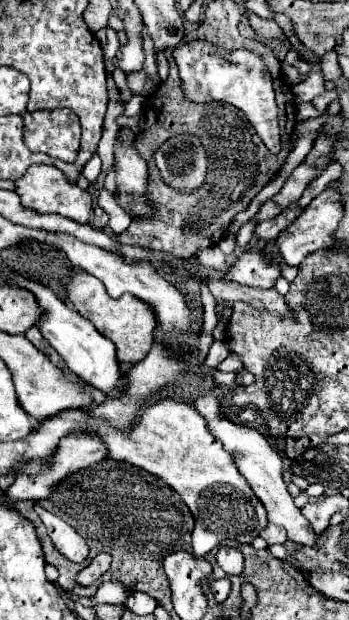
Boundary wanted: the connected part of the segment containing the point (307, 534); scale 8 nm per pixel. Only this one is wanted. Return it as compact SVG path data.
M204 392L198 400L196 406L200 416L206 418L210 432L220 438L220 442L224 444L224 450L228 450L234 458L236 458L236 466L240 470L240 474L248 480L250 488L254 490L254 494L260 498L260 502L264 504L266 512L268 512L268 522L276 524L276 526L284 526L288 532L288 540L298 544L298 546L316 546L316 534L310 526L310 522L302 516L300 508L294 504L294 498L290 496L290 492L286 490L286 484L282 480L282 458L280 454L270 446L268 438L262 436L256 428L252 426L244 426L244 424L232 424L230 420L226 420L220 412L220 404L218 398L214 396L214 392Z

